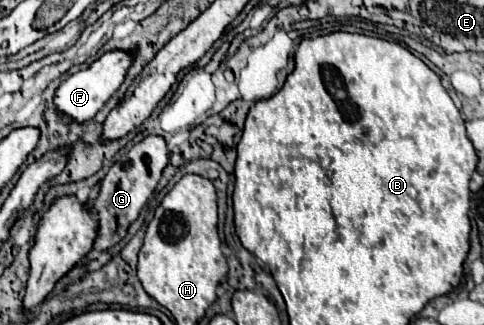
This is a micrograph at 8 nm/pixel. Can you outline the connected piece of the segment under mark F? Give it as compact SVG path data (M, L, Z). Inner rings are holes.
M108 51L100 59L96 59L88 69L82 69L70 75L54 93L54 107L72 123L84 123L94 119L94 115L102 109L102 105L118 91L124 81L124 75L132 63L132 57L124 51Z

